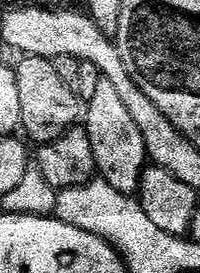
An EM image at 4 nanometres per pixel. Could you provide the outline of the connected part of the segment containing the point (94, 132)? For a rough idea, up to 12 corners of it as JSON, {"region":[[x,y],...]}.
{"region":[[97,82],[85,127],[101,179],[126,196],[149,164],[113,82]]}

